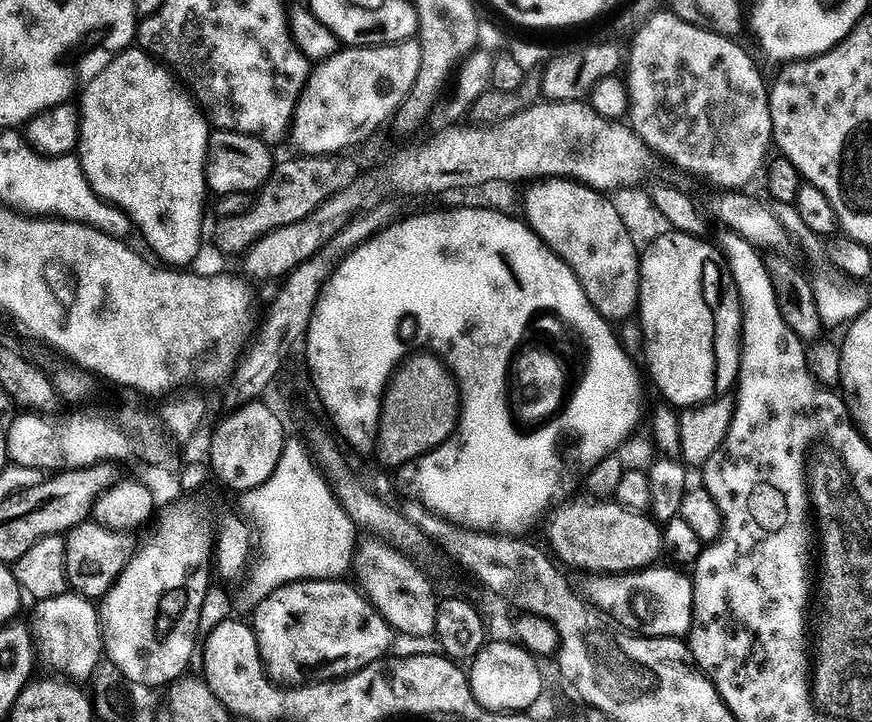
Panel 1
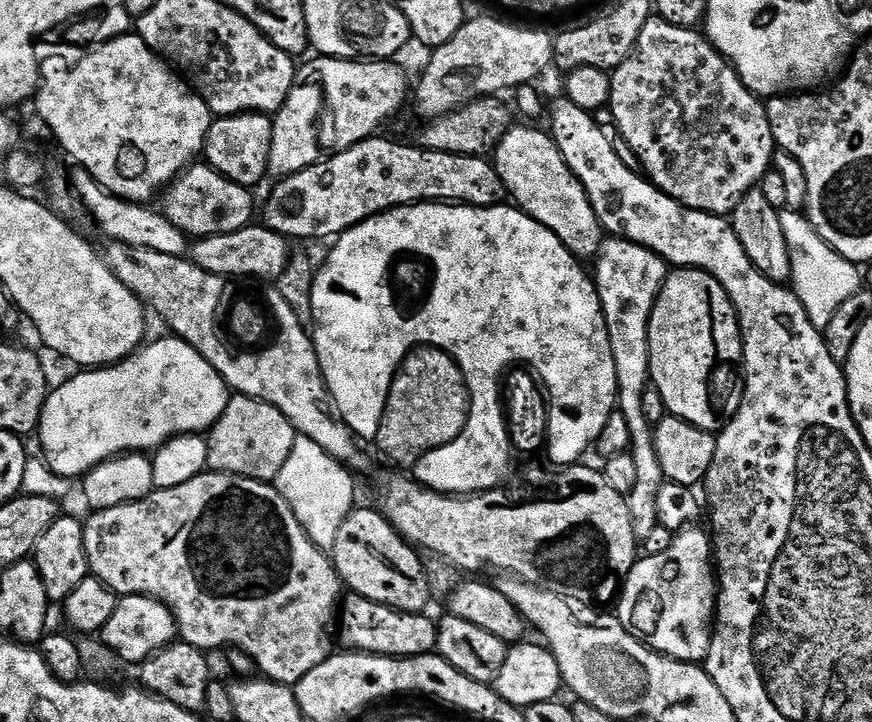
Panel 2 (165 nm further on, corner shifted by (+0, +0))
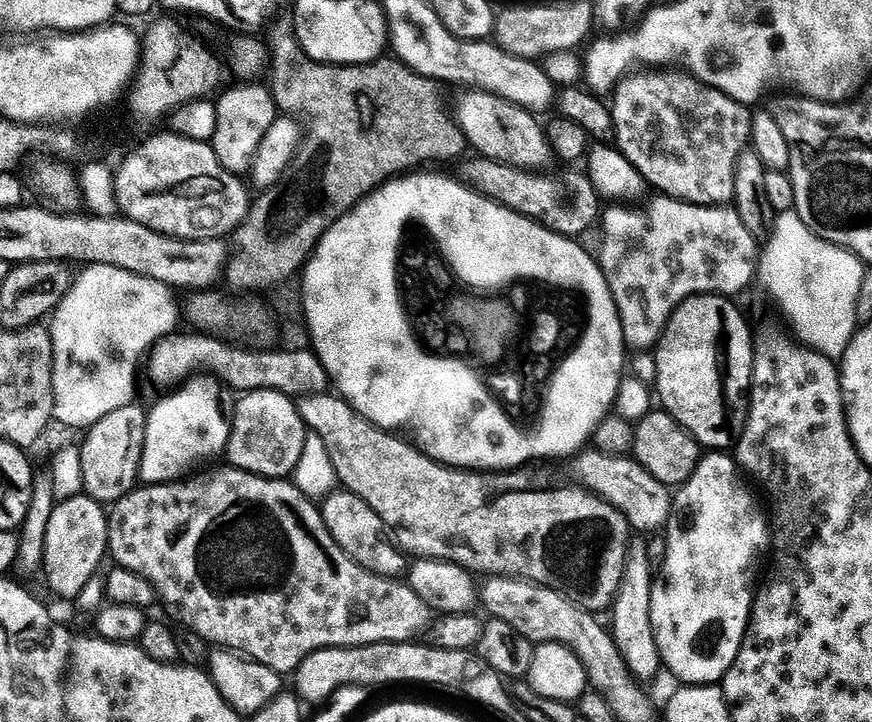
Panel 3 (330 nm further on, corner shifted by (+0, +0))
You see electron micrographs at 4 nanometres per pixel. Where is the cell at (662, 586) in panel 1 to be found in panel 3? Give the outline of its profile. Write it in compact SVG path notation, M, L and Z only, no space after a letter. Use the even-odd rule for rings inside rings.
M712 450L701 455L700 465L694 470L694 474L686 483L675 489L672 497L672 515L668 518L666 535L668 537L668 549L666 550L666 562L659 569L658 579L652 586L652 597L650 598L650 622L656 646L660 651L660 658L665 669L668 668L681 681L684 686L695 685L719 685L724 675L734 666L734 658L738 658L738 650L744 641L744 635L748 629L748 620L752 616L752 602L754 599L754 587L752 588L752 567L760 556L760 548L769 547L770 544L770 520L762 509L756 505L752 492L743 484L741 469L731 455L720 450Z

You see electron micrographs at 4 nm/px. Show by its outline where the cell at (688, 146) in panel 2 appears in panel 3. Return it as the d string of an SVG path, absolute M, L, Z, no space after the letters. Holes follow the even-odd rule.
M646 70L625 75L610 96L615 147L630 161L649 189L701 206L733 203L735 166L752 138L753 113L749 105L722 94L683 70Z

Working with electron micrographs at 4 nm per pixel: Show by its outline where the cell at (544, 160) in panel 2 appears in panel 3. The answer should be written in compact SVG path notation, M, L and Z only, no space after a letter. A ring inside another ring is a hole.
M472 90L460 104L458 123L464 138L479 155L509 164L515 168L544 170L553 159L552 145L537 117L524 108L514 106L494 94Z

